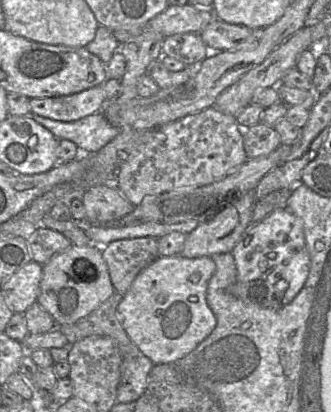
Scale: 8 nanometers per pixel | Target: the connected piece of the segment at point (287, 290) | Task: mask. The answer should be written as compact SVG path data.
M277 209L258 223L252 223L231 251L234 256L236 281L227 292L245 301L265 308L280 308L290 303L299 293L309 274L310 256L306 247L304 226L301 218L288 209Z

